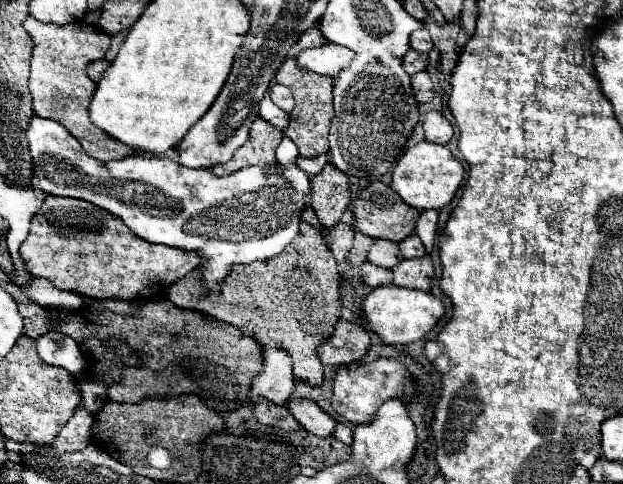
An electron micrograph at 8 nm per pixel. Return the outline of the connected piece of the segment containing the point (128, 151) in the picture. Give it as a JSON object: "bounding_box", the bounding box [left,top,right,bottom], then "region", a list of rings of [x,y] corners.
{"bounding_box":[23,17,139,163],"region":[[[27,17],[23,21],[23,27],[27,35],[33,39],[29,91],[33,95],[35,115],[61,123],[83,145],[87,155],[103,163],[109,163],[111,159],[125,159],[129,155],[137,155],[139,149],[131,149],[129,145],[115,141],[103,129],[95,127],[87,115],[89,103],[97,87],[87,75],[87,65],[91,61],[105,59],[111,37],[85,21],[55,25],[55,23],[41,23],[33,17]]]}

